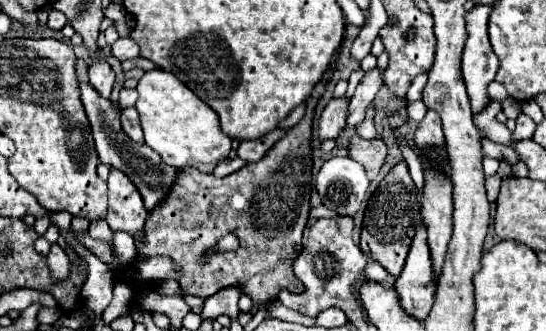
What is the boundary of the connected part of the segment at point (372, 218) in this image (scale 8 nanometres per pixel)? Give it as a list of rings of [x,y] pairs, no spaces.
[[[401,161],[385,175],[385,179],[379,183],[377,191],[371,195],[367,203],[359,247],[373,261],[381,263],[389,275],[399,277],[405,265],[405,257],[409,253],[413,235],[419,225],[421,225],[421,205],[417,199],[417,189],[411,181],[405,161]]]

